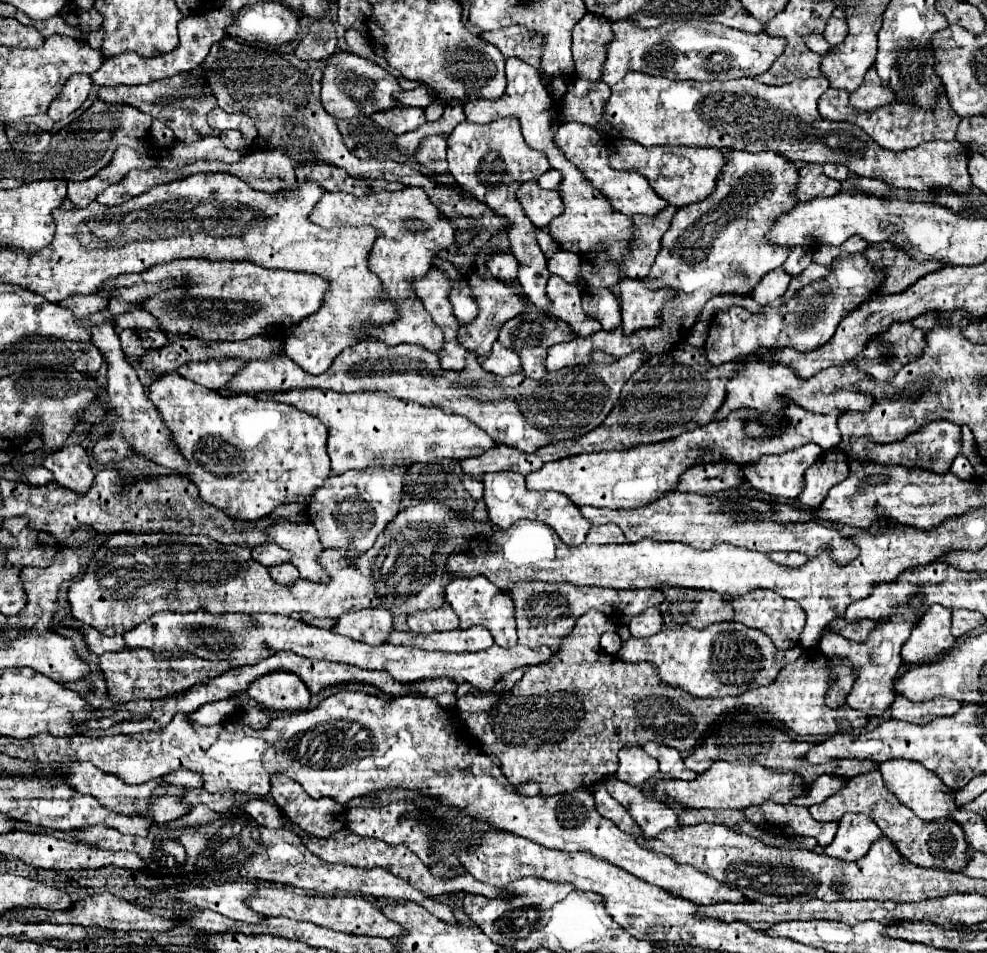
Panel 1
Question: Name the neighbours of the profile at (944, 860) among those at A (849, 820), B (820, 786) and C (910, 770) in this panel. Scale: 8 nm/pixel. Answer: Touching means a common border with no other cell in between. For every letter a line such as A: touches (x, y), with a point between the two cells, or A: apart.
A: touches (867, 816)
B: touches (831, 795)
C: touches (897, 797)

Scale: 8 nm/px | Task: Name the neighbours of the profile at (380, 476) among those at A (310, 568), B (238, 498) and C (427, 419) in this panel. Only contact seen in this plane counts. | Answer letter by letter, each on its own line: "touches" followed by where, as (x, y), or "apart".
A: touches (316, 532)
B: touches (316, 488)
C: touches (370, 465)

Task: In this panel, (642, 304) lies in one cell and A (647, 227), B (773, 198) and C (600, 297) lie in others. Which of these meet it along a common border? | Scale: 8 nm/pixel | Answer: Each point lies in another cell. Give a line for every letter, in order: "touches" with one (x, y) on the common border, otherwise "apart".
A: touches (632, 276)
B: touches (661, 311)
C: touches (620, 312)

